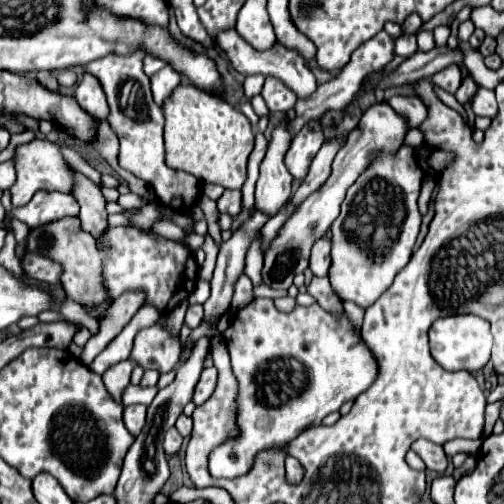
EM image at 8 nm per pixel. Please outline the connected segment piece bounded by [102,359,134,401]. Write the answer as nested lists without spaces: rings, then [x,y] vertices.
[[[126,359],[126,361],[120,361],[120,363],[112,365],[112,367],[108,367],[108,371],[104,371],[104,375],[102,375],[104,377],[104,385],[108,387],[108,393],[116,401],[120,401],[120,391],[130,383],[132,369],[134,369],[132,361]]]

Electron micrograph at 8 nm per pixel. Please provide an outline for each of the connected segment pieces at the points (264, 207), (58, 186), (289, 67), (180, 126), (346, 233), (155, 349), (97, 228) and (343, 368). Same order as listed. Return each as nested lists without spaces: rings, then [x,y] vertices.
[[[284,117],[284,121],[282,121],[282,123],[274,129],[274,133],[272,133],[272,141],[270,141],[270,145],[268,145],[268,153],[266,153],[262,165],[260,165],[260,179],[258,179],[258,183],[256,183],[256,203],[254,203],[254,207],[256,207],[258,211],[262,211],[264,215],[268,215],[268,217],[274,217],[274,215],[286,205],[286,201],[290,199],[292,177],[288,175],[288,169],[284,167],[284,155],[286,155],[286,151],[288,151],[288,147],[290,147],[292,137],[288,135],[288,131],[284,131],[284,123],[286,123],[286,121],[288,121],[288,119]]]
[[[34,139],[26,145],[20,145],[14,155],[14,167],[18,173],[16,183],[10,187],[12,207],[26,205],[36,191],[60,191],[60,193],[72,193],[74,187],[74,169],[64,161],[60,149],[46,141],[46,139]]]
[[[226,29],[226,31],[218,31],[216,33],[216,43],[224,49],[226,57],[230,59],[230,65],[242,73],[242,75],[264,75],[264,77],[276,77],[280,81],[284,81],[288,87],[292,87],[292,91],[302,99],[302,97],[308,97],[312,95],[312,91],[316,91],[316,79],[312,75],[312,71],[306,67],[304,63],[304,57],[296,51],[296,49],[290,49],[290,47],[284,47],[282,43],[274,43],[270,49],[264,49],[264,51],[258,51],[254,49],[252,45],[244,43],[244,39],[240,39],[240,35],[234,31],[234,29]]]
[[[178,85],[164,103],[164,117],[166,163],[172,169],[186,171],[202,183],[242,189],[246,181],[246,161],[254,149],[254,131],[250,121],[236,107],[194,85]]]
[[[402,145],[396,155],[380,155],[372,161],[372,167],[356,179],[356,183],[348,189],[346,199],[342,203],[342,211],[338,219],[332,223],[332,265],[328,271],[328,279],[332,283],[334,293],[340,301],[354,301],[362,309],[370,307],[398,275],[400,269],[406,267],[412,257],[412,247],[416,243],[420,231],[420,211],[418,211],[418,195],[422,185],[422,169],[414,159],[414,149]]]
[[[154,323],[152,327],[138,331],[138,335],[134,337],[134,349],[130,359],[144,369],[168,373],[176,369],[180,351],[180,335],[174,335],[164,325]]]
[[[82,173],[80,175],[80,187],[76,187],[74,197],[80,203],[80,221],[82,229],[88,231],[94,239],[100,239],[108,229],[108,213],[106,213],[106,199],[102,191]]]
[[[254,299],[234,315],[224,333],[224,341],[230,353],[232,373],[238,381],[236,425],[240,435],[226,439],[222,445],[212,449],[208,455],[208,471],[212,477],[236,479],[246,475],[252,469],[254,457],[259,451],[283,448],[304,429],[320,425],[328,413],[338,411],[342,403],[356,399],[376,381],[376,359],[372,359],[372,353],[368,347],[364,347],[362,337],[352,331],[348,317],[342,315],[338,319],[316,303],[310,307],[296,305],[290,313],[284,313],[278,311],[270,299]]]

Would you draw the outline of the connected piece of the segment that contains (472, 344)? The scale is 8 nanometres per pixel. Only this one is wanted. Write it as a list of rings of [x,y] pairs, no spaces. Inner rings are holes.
[[[450,315],[440,317],[432,323],[430,331],[430,353],[432,357],[448,371],[466,369],[466,371],[478,371],[490,361],[490,349],[492,349],[492,333],[490,323],[478,315]]]

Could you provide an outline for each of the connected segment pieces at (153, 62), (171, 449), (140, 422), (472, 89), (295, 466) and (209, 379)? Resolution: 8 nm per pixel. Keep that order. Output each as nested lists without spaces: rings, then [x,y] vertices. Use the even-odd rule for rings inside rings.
[[[146,55],[146,59],[144,59],[144,73],[146,75],[152,75],[152,73],[156,73],[158,69],[162,69],[166,65],[166,61],[162,61],[162,59],[158,59],[158,57],[152,57],[152,55]]]
[[[172,427],[172,429],[166,433],[166,439],[164,439],[164,449],[166,449],[166,453],[174,455],[174,453],[178,453],[180,445],[182,445],[182,435],[178,433],[178,429],[176,429],[176,427]]]
[[[130,405],[124,409],[124,423],[126,423],[126,429],[138,437],[138,433],[142,431],[144,427],[144,421],[146,421],[146,405]]]
[[[466,77],[466,79],[462,79],[462,85],[460,85],[460,89],[456,91],[456,99],[458,99],[458,103],[470,103],[470,99],[474,97],[474,93],[476,93],[476,89],[478,89],[478,85],[474,83],[474,79],[472,77]]]
[[[288,456],[285,460],[286,477],[290,483],[298,483],[302,481],[302,475],[304,475],[304,469],[300,467],[298,460],[292,456]]]
[[[214,367],[204,369],[202,375],[200,375],[200,381],[198,381],[196,389],[194,389],[192,401],[194,401],[196,405],[202,405],[202,403],[212,395],[214,387],[216,387],[216,369],[214,369]]]

